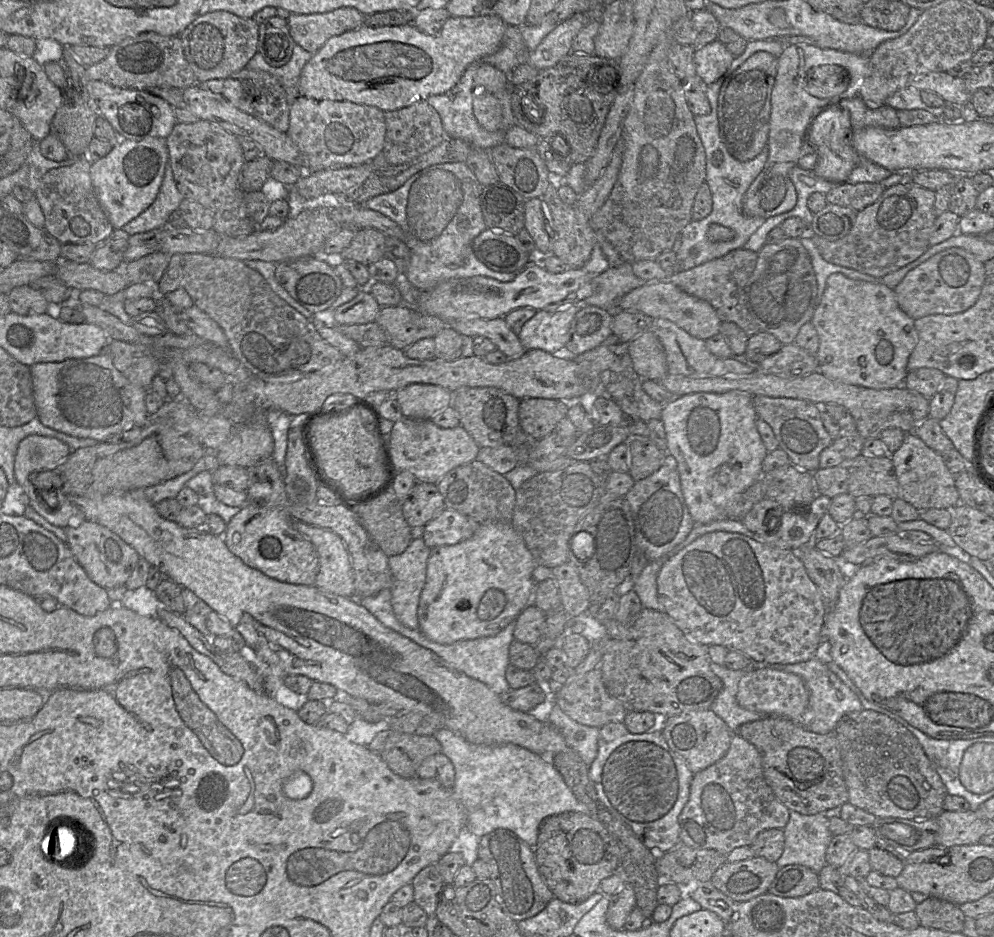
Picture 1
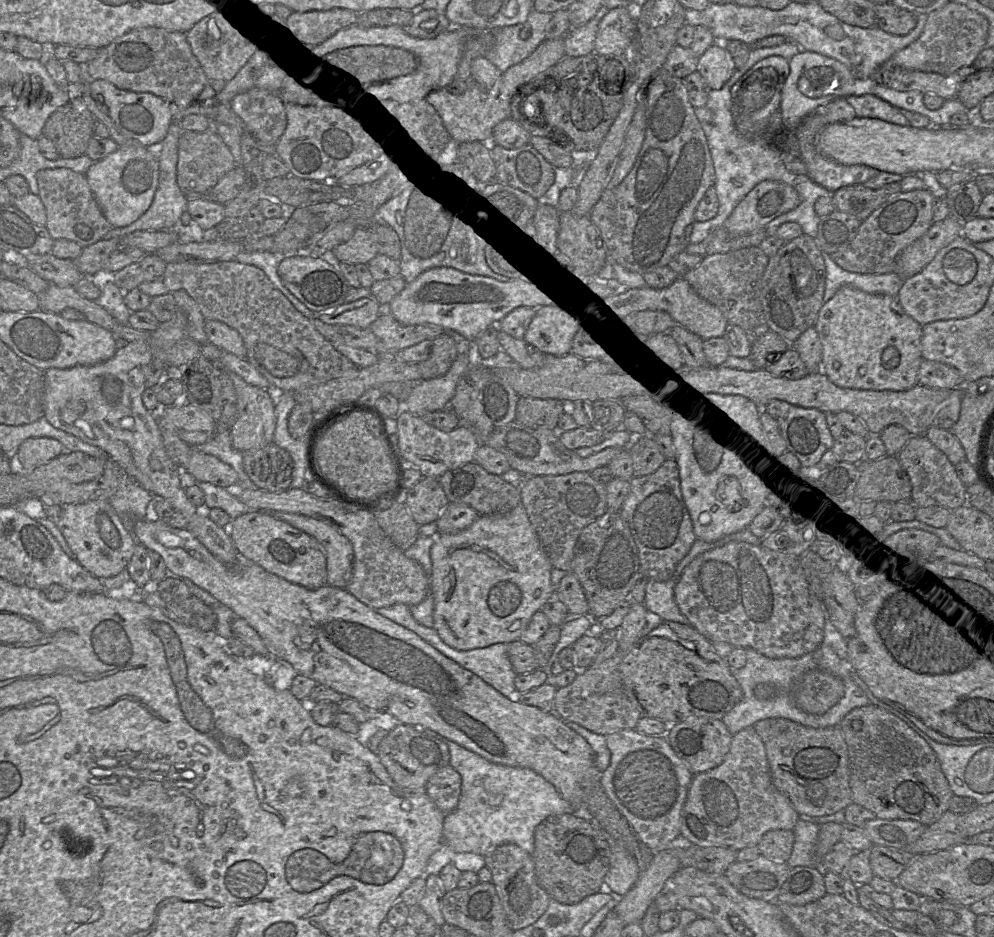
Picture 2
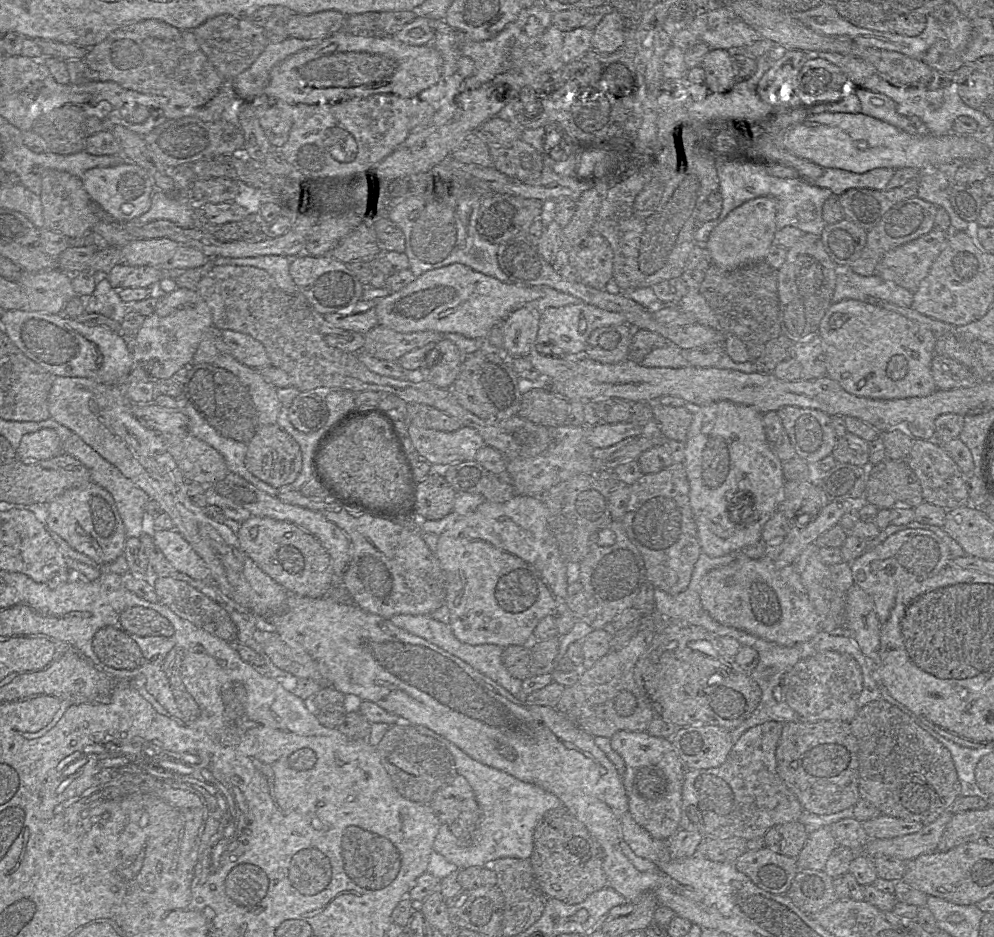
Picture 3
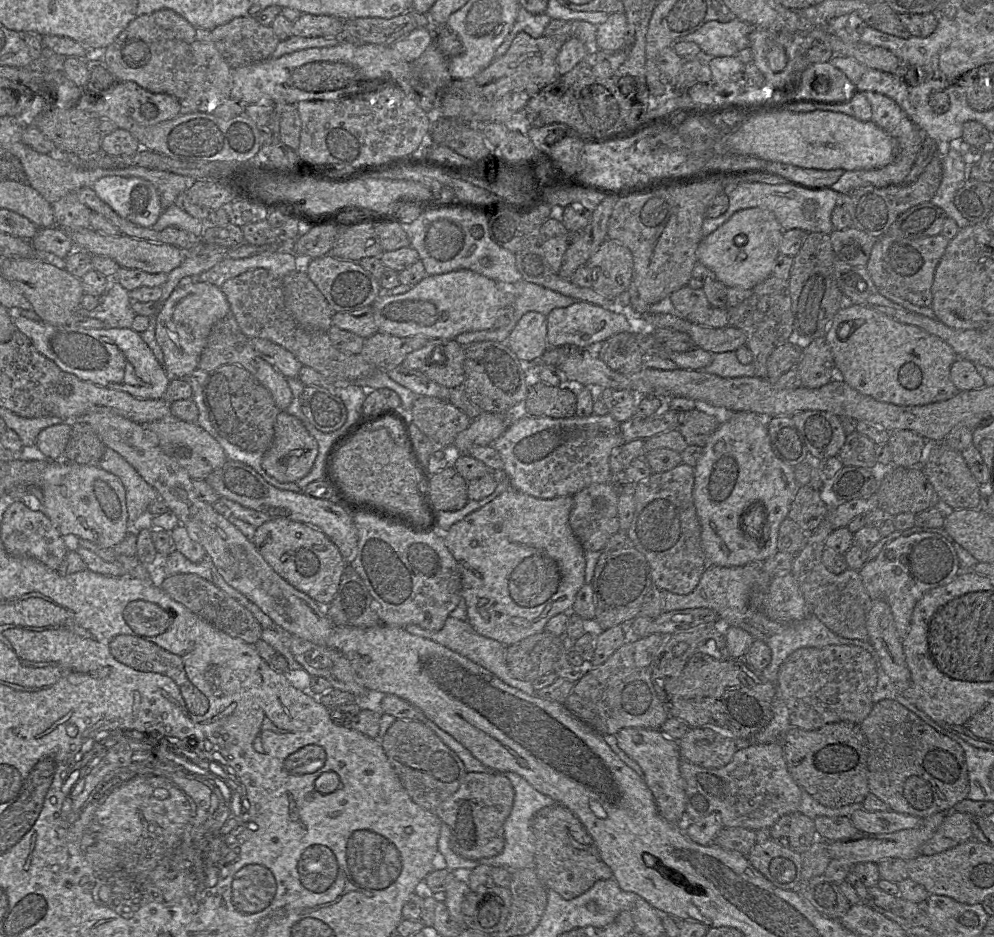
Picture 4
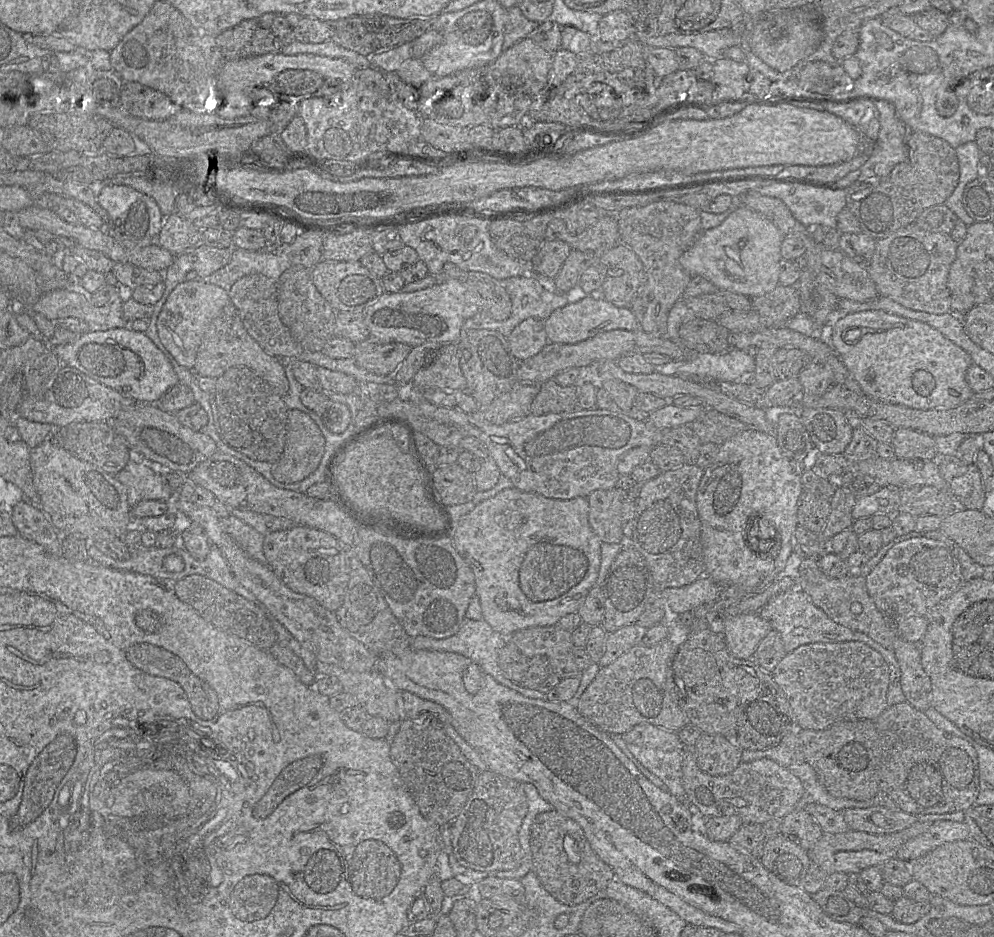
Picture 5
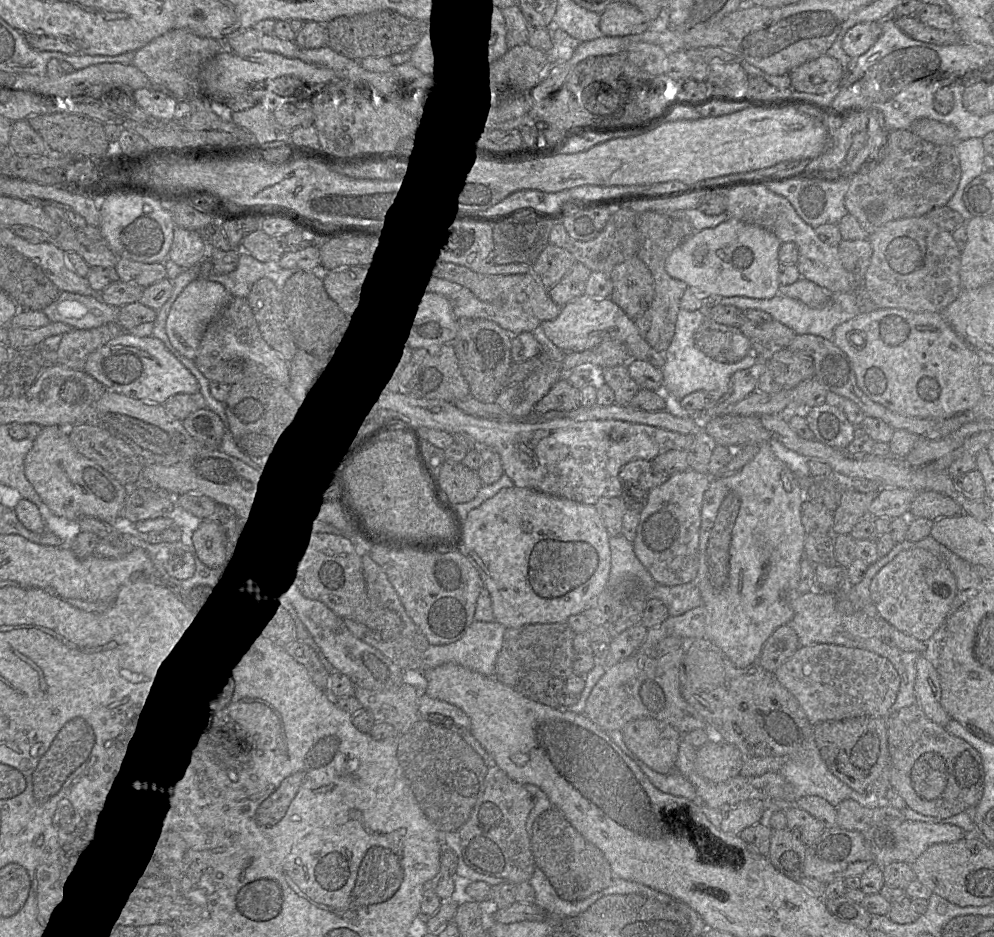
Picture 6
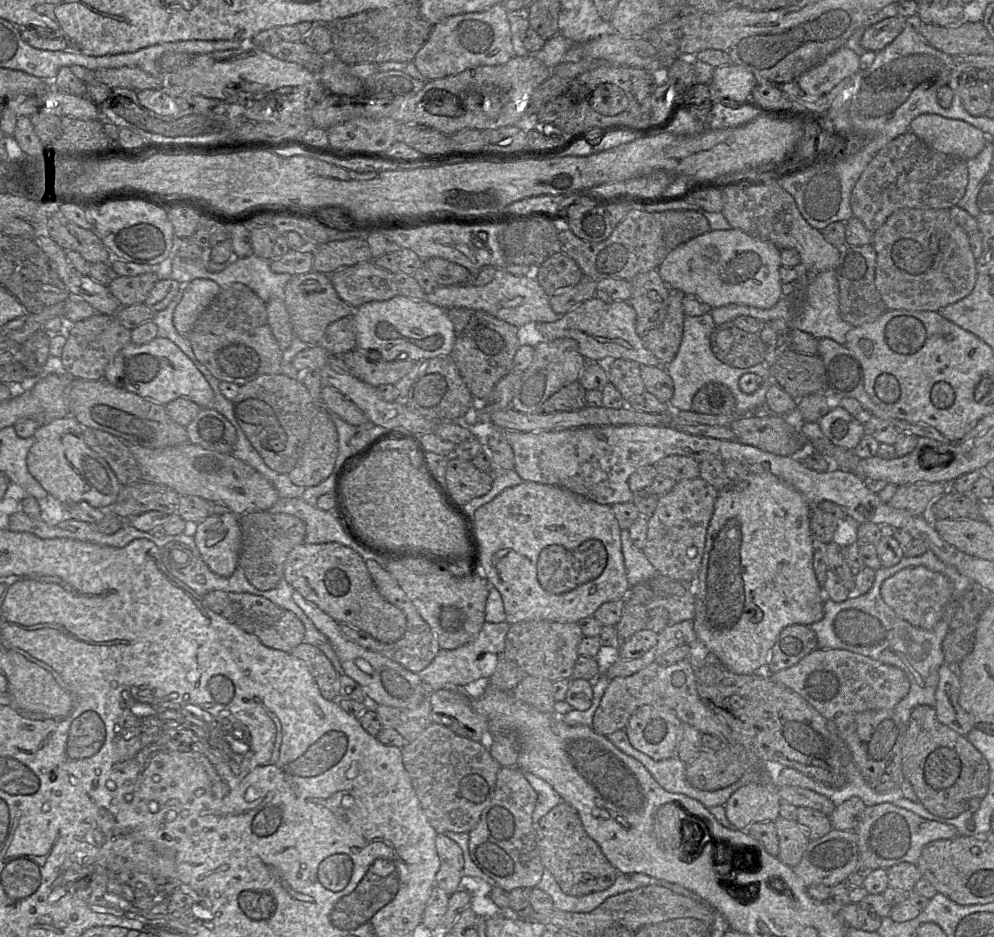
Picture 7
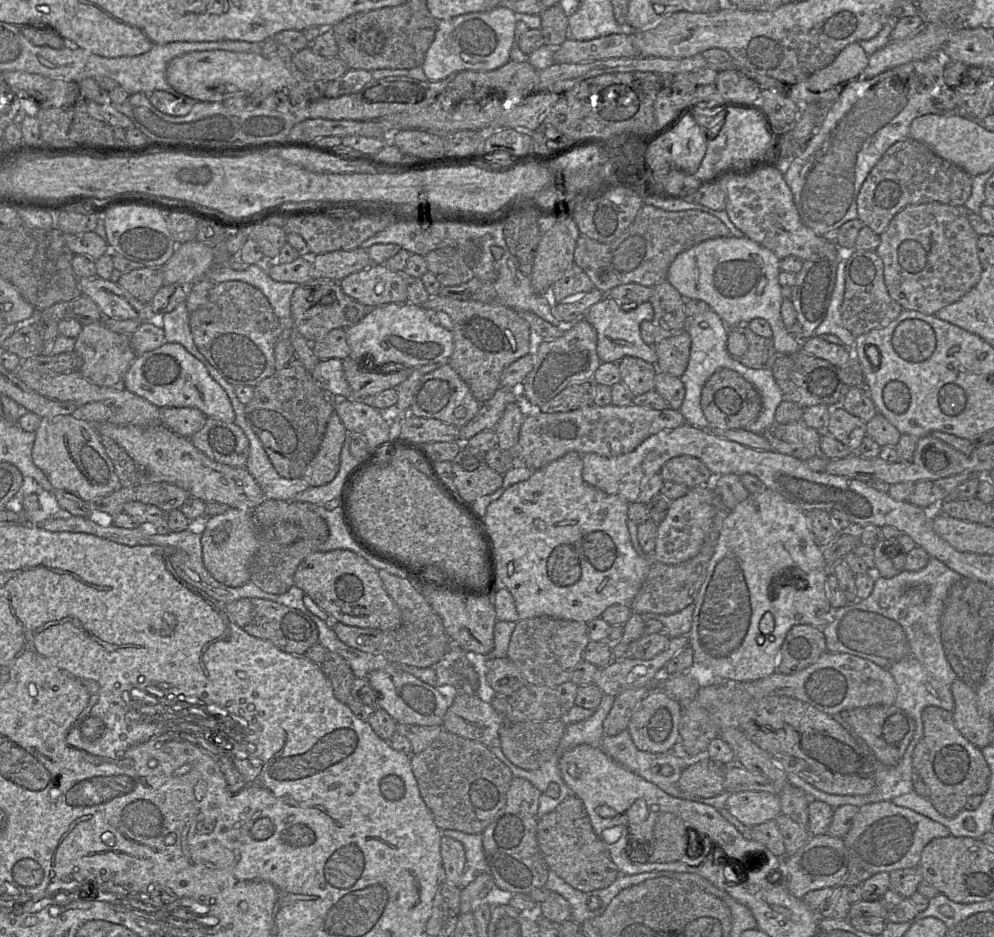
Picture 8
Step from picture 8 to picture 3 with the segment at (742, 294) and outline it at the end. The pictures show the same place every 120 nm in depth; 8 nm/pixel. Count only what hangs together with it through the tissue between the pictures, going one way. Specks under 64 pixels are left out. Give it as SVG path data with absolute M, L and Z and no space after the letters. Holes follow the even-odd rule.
M761 196L748 200L733 209L710 233L705 243L711 257L711 264L725 270L734 270L743 265L764 260L777 231L776 215L777 201L771 196Z

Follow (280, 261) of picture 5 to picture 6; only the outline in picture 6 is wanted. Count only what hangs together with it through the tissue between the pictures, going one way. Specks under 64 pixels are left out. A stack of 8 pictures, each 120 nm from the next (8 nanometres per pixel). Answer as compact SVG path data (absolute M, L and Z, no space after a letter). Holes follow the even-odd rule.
M240 251L236 268L226 274L210 275L206 280L221 284L231 297L247 298L252 286L261 278L268 278L282 290L286 281L299 270L279 266L277 259L260 262L245 251Z

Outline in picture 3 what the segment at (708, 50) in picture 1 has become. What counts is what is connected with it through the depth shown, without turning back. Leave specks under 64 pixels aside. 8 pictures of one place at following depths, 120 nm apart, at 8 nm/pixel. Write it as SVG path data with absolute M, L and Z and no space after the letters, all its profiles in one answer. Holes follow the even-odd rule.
M709 50L700 66L705 72L704 85L712 93L727 93L738 80L732 68L731 53L727 50Z

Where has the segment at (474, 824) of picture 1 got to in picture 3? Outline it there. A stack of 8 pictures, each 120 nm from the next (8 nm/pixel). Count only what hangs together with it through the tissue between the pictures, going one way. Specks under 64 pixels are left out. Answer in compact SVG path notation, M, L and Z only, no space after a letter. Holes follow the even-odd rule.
M438 735L438 741L451 752L458 774L470 784L480 809L480 818L470 842L456 838L445 824L441 824L434 840L434 851L458 869L472 866L490 866L503 857L530 859L533 852L534 831L543 815L562 805L561 800L551 792L483 764L463 752L445 737Z

